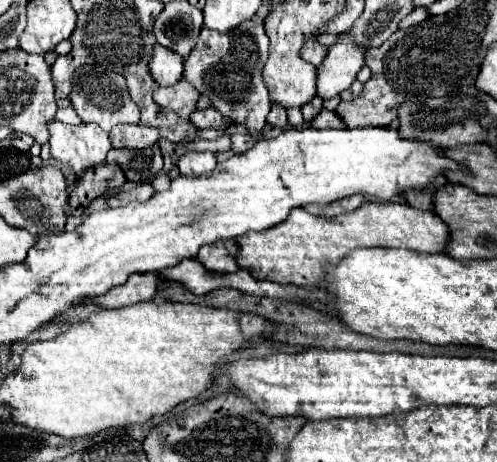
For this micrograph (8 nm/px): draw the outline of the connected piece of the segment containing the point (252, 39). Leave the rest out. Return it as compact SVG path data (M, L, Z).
M251 19L235 27L231 33L215 33L203 27L195 49L185 59L187 81L191 81L201 95L209 97L213 107L223 115L231 117L235 123L243 123L253 137L257 137L257 133L263 129L265 117L271 109L271 99L261 79L267 49L269 37L263 31L263 23Z

